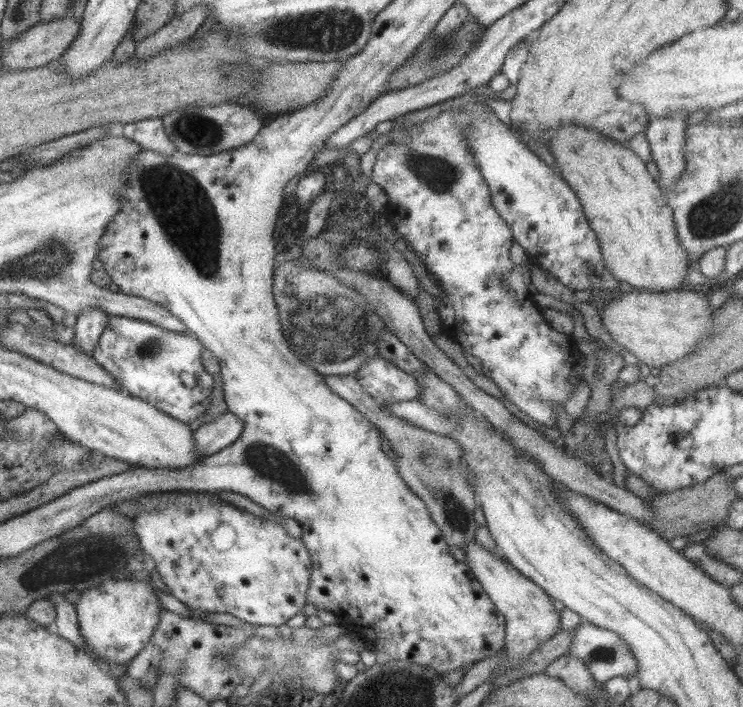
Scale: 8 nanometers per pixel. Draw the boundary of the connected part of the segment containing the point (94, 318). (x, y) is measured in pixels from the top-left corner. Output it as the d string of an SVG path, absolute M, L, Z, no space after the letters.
M83 310L73 326L72 346L82 354L91 356L99 335L105 329L110 316L101 310Z

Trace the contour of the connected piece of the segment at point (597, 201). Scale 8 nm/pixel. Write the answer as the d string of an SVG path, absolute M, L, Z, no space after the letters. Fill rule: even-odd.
M561 128L551 134L549 146L553 146L551 154L555 158L555 164L567 184L573 188L589 227L595 233L601 247L601 257L607 272L619 282L625 282L633 287L633 290L648 292L666 292L679 290L683 284L687 268L690 264L696 266L687 259L687 251L679 245L673 225L673 209L669 208L661 193L657 181L653 180L645 169L645 162L631 149L623 148L621 144L611 142L609 138L603 138L599 134L593 134L583 128Z

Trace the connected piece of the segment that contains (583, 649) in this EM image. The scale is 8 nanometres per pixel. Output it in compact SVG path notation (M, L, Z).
M582 621L571 631L573 638L569 642L567 653L581 659L587 665L587 672L591 673L593 680L604 683L617 676L627 676L631 680L635 677L637 659L629 652L629 647L619 640L617 634Z

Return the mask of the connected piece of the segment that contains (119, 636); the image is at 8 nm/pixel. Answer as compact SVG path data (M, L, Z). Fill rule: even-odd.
M129 577L106 580L80 591L79 598L74 603L77 629L81 640L89 645L92 656L97 655L104 664L111 666L127 663L139 650L143 650L161 614L161 604L155 593L159 589L166 592L156 578Z

